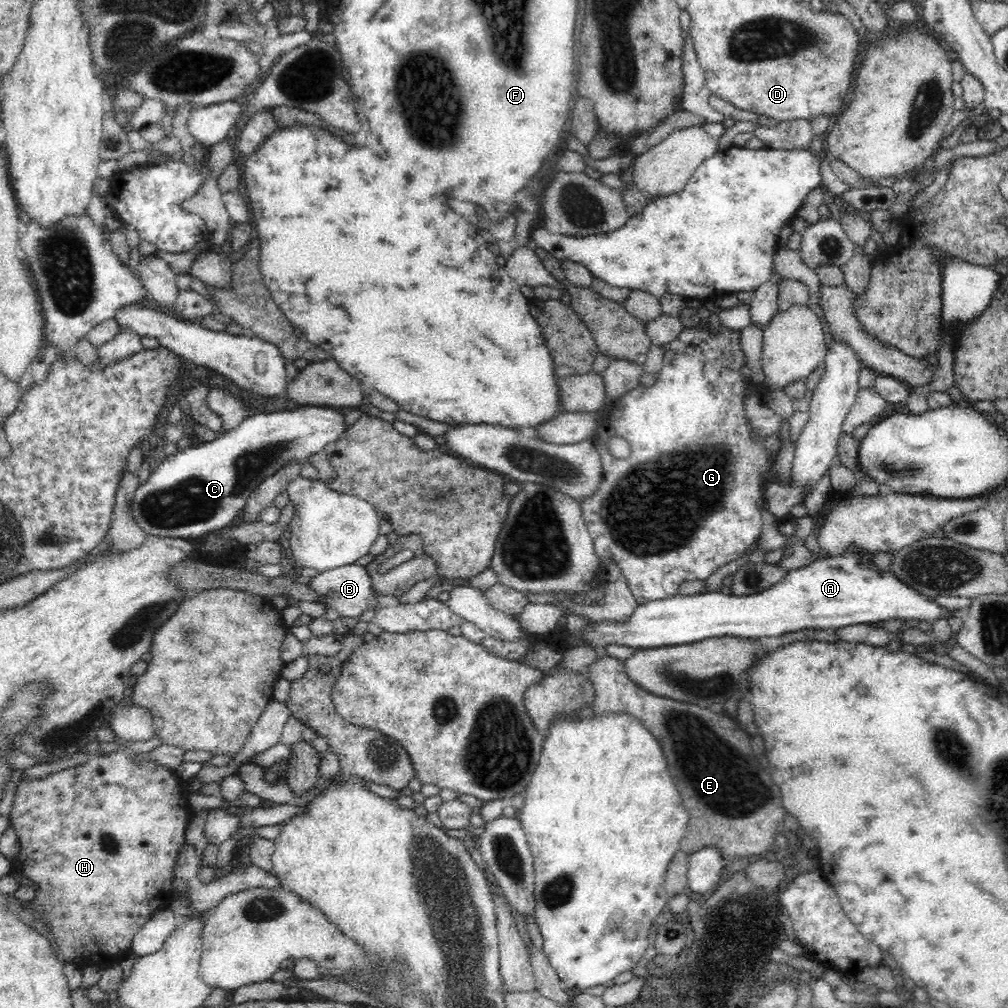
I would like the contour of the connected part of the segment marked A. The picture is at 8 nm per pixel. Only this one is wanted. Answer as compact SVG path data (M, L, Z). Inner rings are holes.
M846 553L835 557L818 559L808 566L786 573L775 586L758 594L736 597L721 592L698 593L693 596L674 595L672 598L653 600L638 605L629 621L621 625L593 622L585 635L585 644L602 649L607 644L621 644L637 649L657 649L660 647L682 646L702 642L709 638L741 637L762 638L762 636L782 636L791 632L808 629L837 629L857 624L874 624L894 618L901 620L921 620L934 622L936 618L947 618L948 612L942 611L928 597L910 589L910 586L898 581L890 569L879 573L872 566L872 557L864 553Z

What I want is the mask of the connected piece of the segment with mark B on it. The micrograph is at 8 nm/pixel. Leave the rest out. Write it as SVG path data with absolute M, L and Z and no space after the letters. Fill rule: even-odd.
M360 565L341 566L334 570L317 573L310 578L309 588L316 594L318 600L315 603L321 603L324 610L336 610L344 618L357 618L362 616L366 610L377 610L378 595L373 592L372 584L366 569Z

